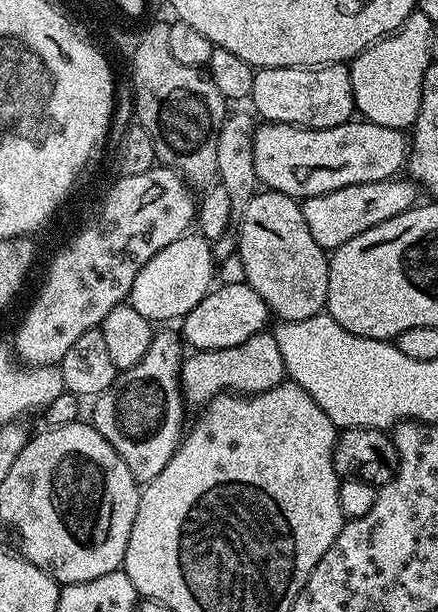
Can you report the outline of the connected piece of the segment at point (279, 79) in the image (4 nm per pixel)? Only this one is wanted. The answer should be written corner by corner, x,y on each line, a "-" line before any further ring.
346,63
323,67
259,67
252,81
249,102
267,123
295,123
297,127
335,127
355,118
350,69

